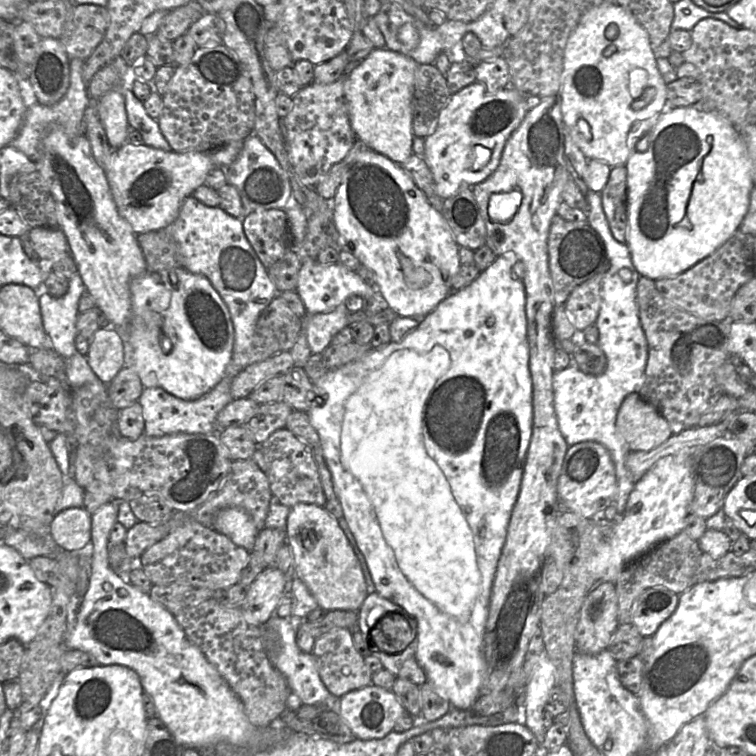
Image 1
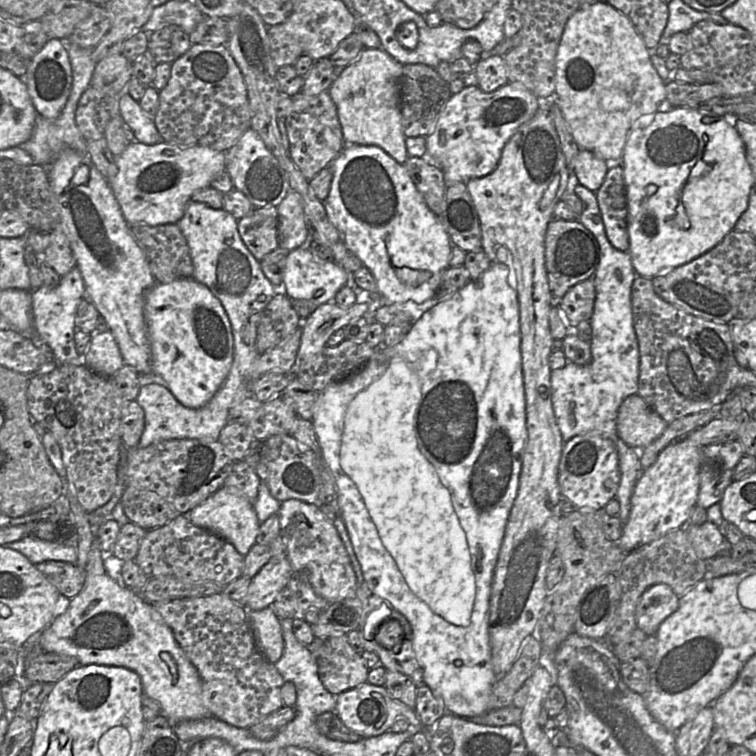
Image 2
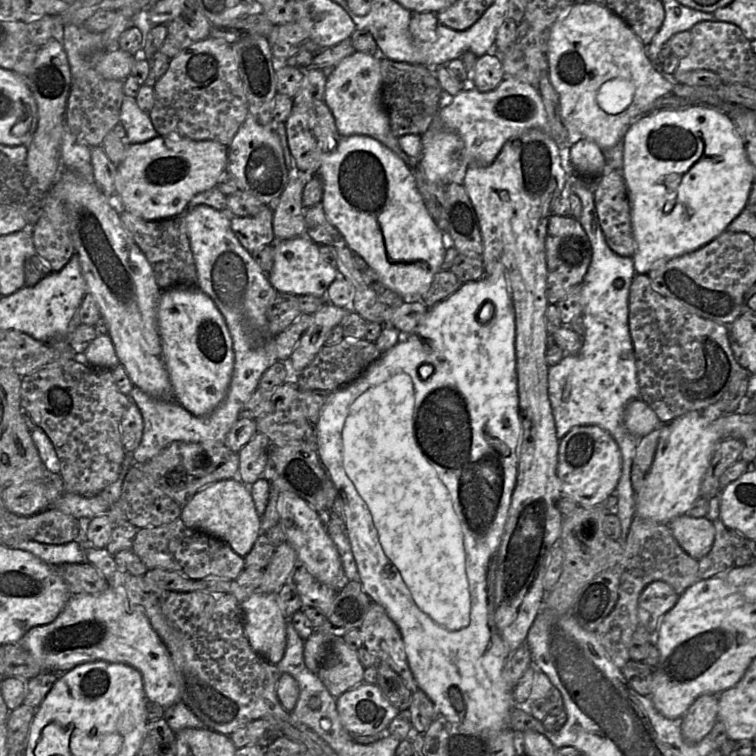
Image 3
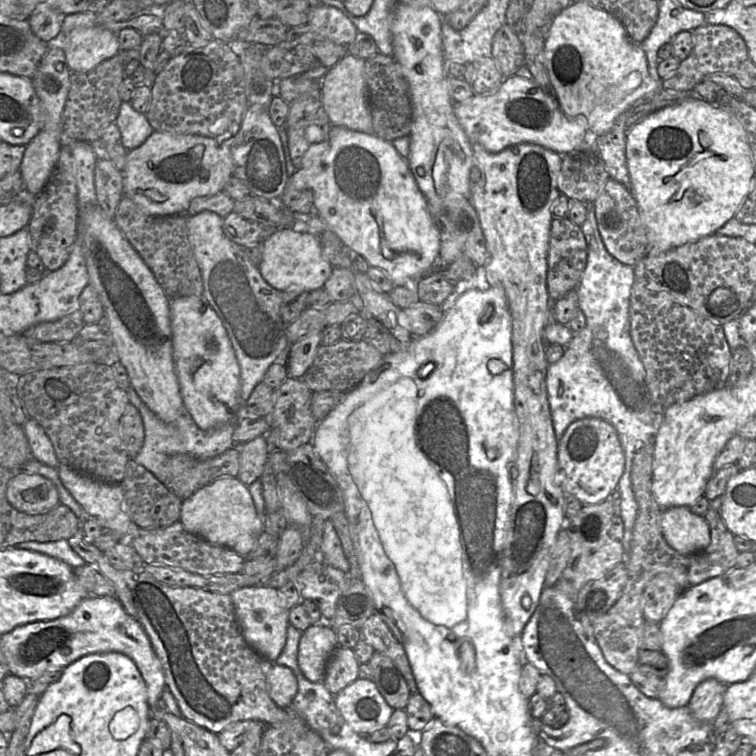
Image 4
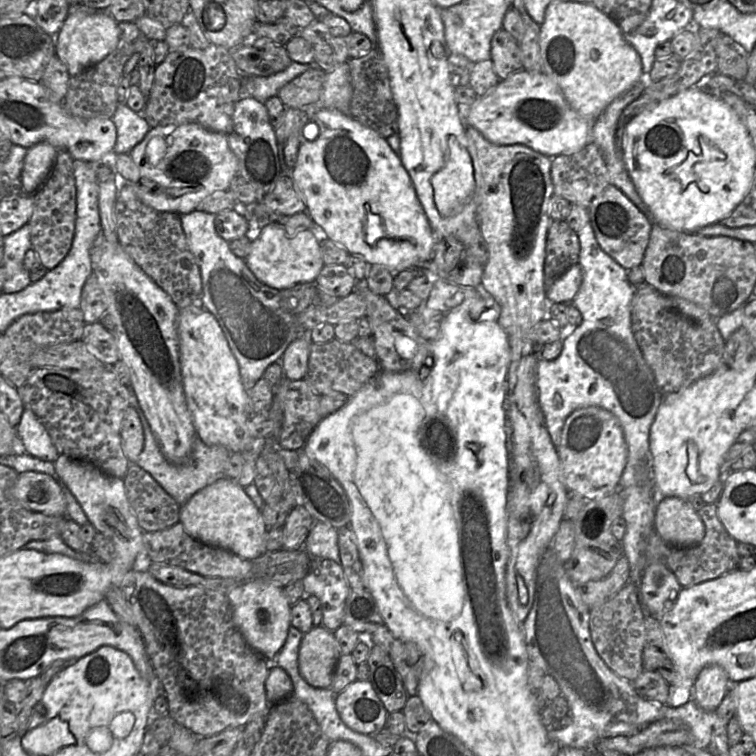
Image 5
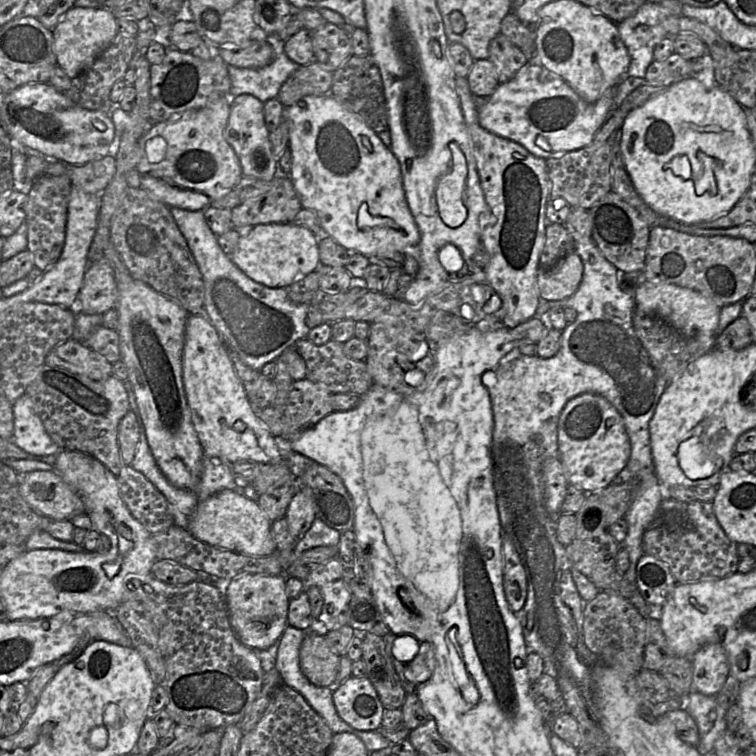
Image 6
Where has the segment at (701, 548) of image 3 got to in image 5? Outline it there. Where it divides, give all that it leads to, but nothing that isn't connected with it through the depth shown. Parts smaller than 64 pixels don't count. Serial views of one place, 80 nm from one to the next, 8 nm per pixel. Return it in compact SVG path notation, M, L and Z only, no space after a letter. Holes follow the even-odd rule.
M674 496L658 497L654 529L662 540L676 548L695 546L705 535L705 526L697 511L684 499Z

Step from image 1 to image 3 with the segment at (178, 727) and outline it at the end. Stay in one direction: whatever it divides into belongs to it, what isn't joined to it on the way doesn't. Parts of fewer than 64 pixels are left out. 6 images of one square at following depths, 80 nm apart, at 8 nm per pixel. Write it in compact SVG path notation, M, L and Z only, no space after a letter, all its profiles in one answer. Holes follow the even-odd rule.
M110 586L98 594L72 596L53 622L31 628L23 636L21 644L44 669L58 673L64 673L79 664L97 660L127 664L141 673L144 692L149 701L158 703L165 709L181 701L179 682L167 647L151 626L142 607L132 604L123 588Z

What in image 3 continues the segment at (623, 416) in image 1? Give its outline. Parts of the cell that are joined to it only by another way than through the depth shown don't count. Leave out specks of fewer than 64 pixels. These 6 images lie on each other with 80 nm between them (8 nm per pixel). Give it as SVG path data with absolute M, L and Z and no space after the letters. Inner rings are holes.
M642 399L631 400L624 410L624 425L633 435L642 438L655 429L661 429L662 423L656 413Z

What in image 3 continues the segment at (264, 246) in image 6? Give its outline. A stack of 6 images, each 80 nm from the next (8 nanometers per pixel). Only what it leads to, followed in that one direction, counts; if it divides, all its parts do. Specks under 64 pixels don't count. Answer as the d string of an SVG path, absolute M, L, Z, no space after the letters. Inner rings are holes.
M303 235L288 240L275 240L273 246L274 263L267 276L275 290L298 297L312 295L326 298L328 287L340 275L335 266L322 259L316 243Z

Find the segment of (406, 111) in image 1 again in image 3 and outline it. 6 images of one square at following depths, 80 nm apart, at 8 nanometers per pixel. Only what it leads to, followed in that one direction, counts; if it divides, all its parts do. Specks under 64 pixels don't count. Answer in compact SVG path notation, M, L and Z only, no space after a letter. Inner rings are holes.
M354 52L342 59L327 75L323 101L331 110L338 133L342 137L351 135L370 136L392 150L411 169L418 159L405 154L398 138L391 131L389 116L382 101L382 75L380 55Z

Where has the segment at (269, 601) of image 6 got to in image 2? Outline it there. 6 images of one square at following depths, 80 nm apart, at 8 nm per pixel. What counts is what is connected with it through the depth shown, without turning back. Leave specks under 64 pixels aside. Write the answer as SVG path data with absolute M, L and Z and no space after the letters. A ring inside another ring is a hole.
M272 606L248 612L258 649L270 663L275 664L281 658L284 650L279 617Z

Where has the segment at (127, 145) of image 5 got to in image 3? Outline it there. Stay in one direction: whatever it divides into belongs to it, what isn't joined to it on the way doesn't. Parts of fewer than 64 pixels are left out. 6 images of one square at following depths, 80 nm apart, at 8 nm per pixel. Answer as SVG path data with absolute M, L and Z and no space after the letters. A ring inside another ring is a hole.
M131 97L123 98L119 123L125 129L126 142L129 145L147 142L159 135L149 115L143 112Z

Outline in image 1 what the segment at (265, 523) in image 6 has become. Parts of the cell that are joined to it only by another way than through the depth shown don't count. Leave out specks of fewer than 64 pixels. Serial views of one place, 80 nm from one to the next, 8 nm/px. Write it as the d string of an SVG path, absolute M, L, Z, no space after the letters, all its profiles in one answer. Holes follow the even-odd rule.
M229 507L217 512L212 528L249 552L254 549L259 533L251 516L239 507Z

